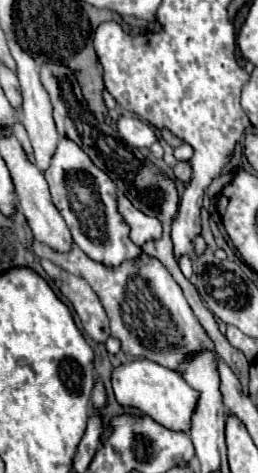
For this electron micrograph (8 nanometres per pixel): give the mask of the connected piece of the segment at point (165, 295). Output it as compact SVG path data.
M36 241L34 253L40 259L54 261L54 265L58 265L60 269L66 269L68 273L88 281L108 313L112 337L122 343L122 351L126 355L150 359L166 369L178 371L182 353L194 353L194 349L202 349L202 345L210 345L210 349L214 349L212 339L198 323L196 315L182 295L182 289L158 259L142 253L138 259L124 261L118 269L108 269L102 263L86 257L86 253L78 249L76 243L72 245L72 251L56 253L44 243Z

